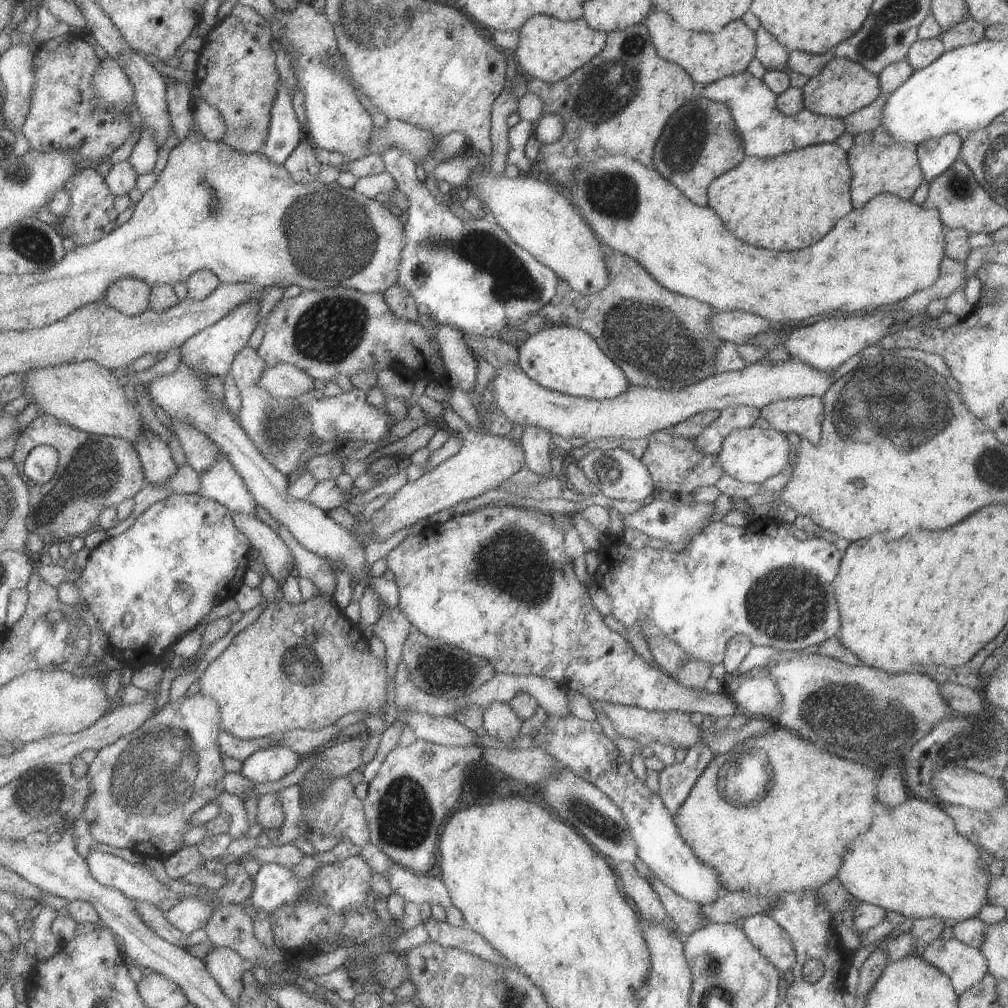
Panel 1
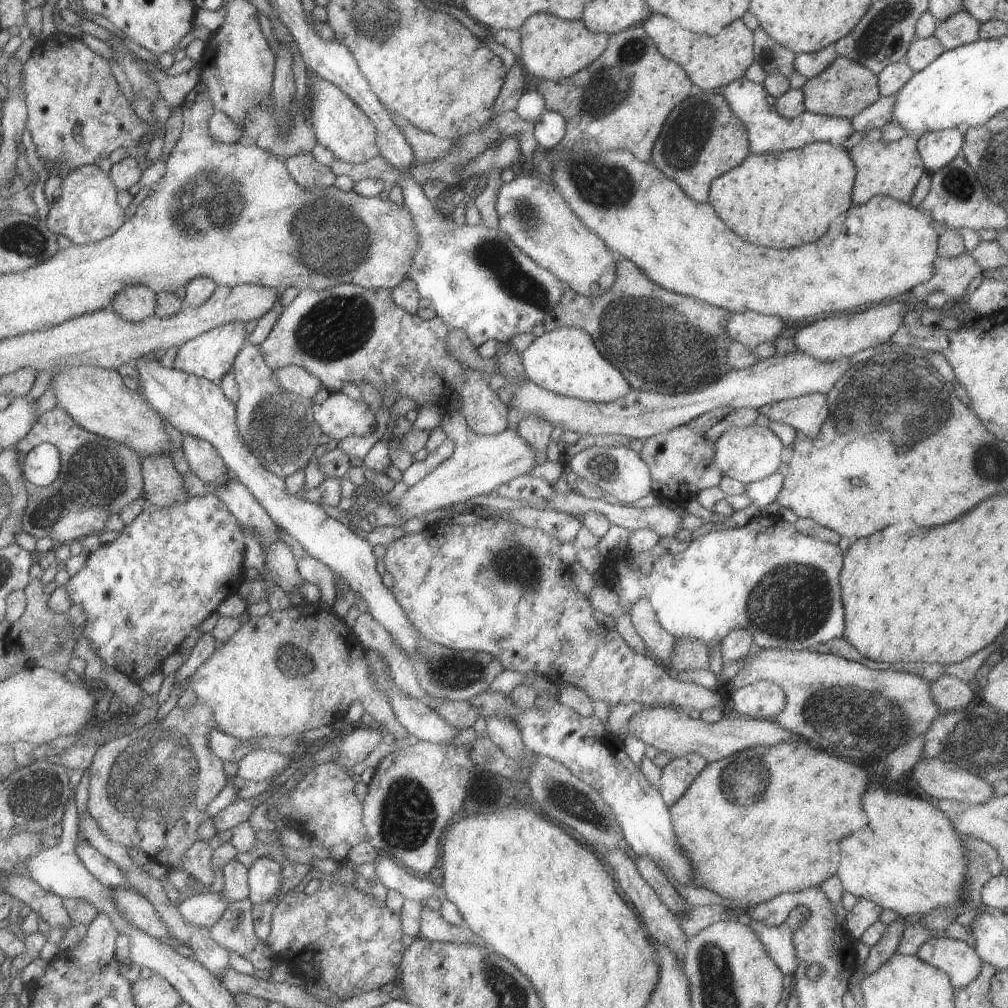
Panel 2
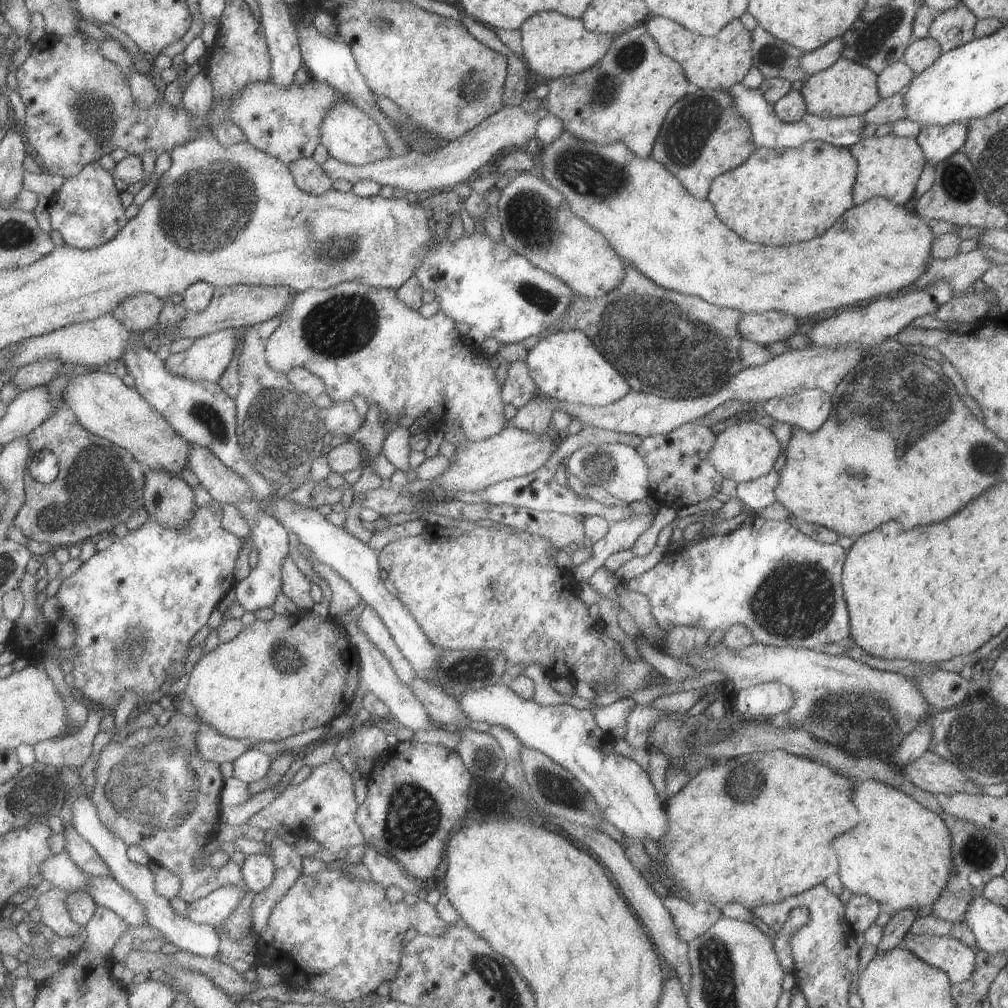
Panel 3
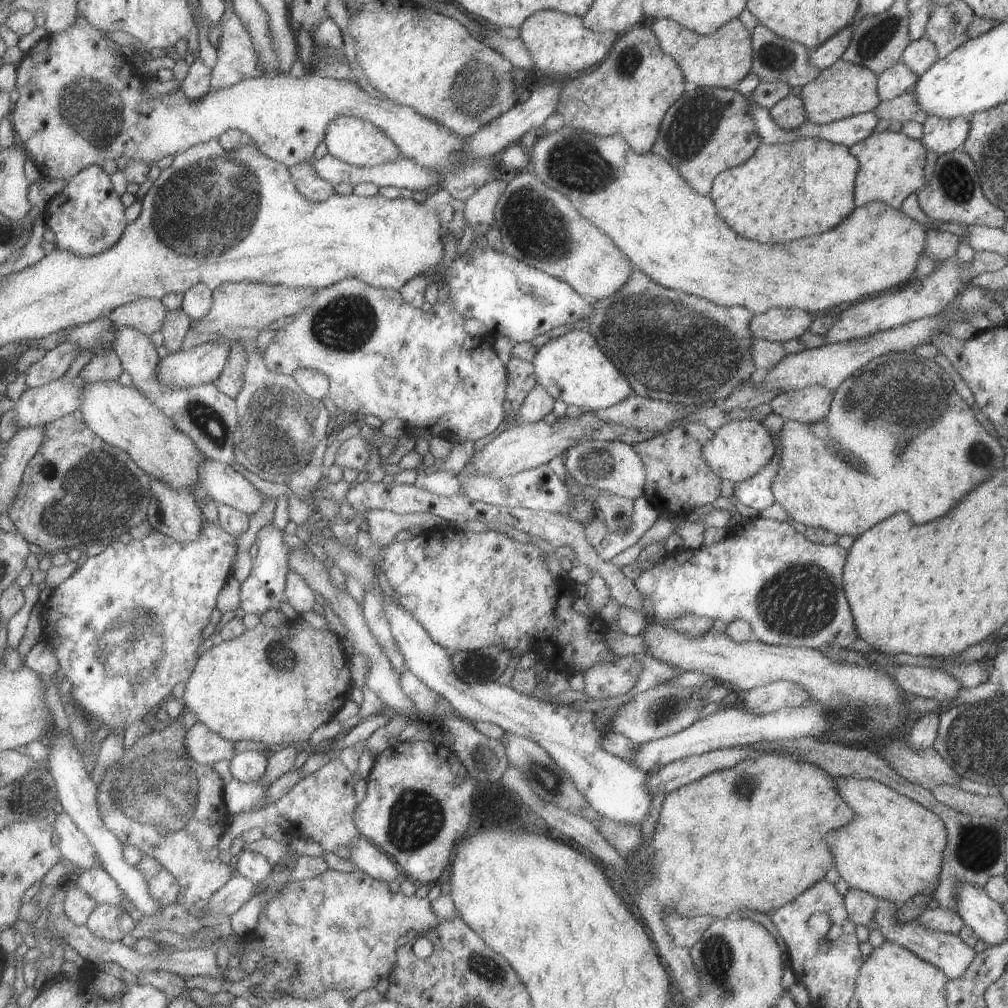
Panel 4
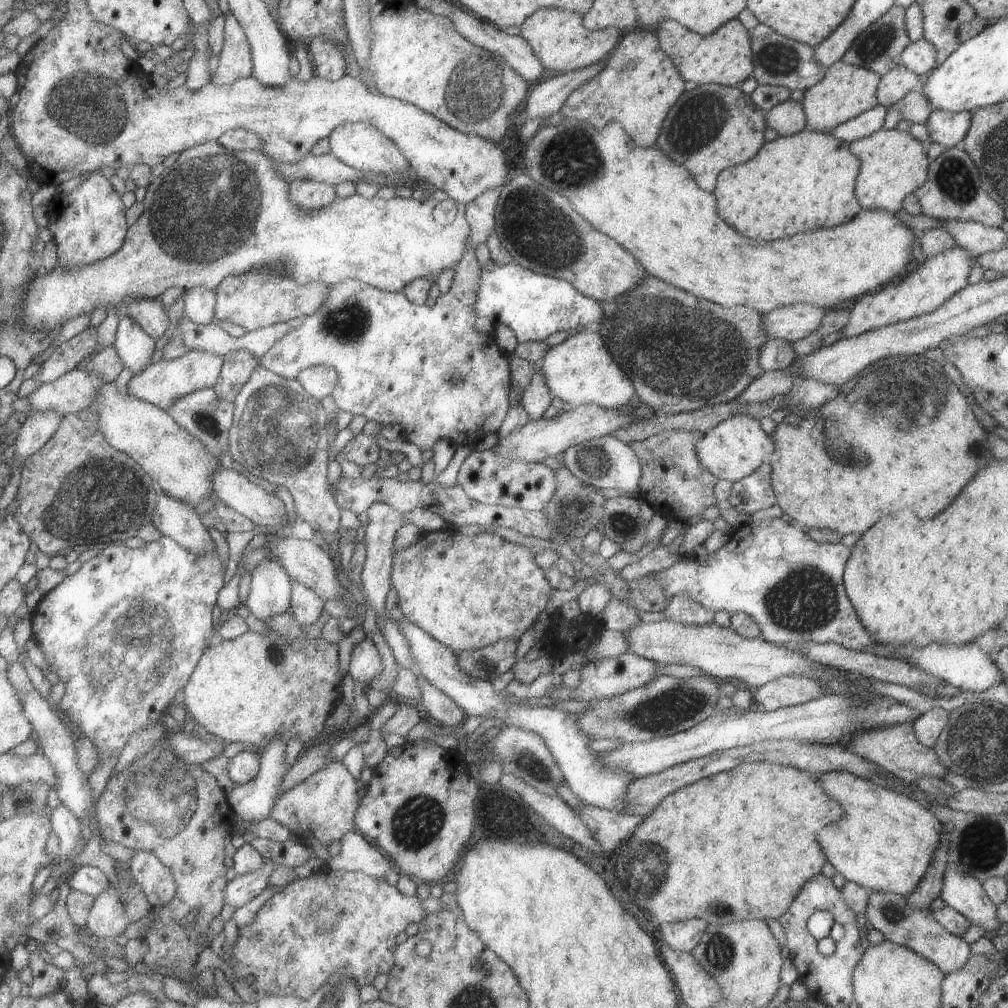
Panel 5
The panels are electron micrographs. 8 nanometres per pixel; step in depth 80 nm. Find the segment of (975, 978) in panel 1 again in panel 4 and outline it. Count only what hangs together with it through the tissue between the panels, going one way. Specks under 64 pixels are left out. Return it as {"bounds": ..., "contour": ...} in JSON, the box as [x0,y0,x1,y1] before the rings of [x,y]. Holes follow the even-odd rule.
{"bounds":[871,899,976,979],"contour":[[[878,899],[871,922],[879,929],[884,940],[900,945],[921,960],[936,966],[944,972],[947,979],[956,979],[959,975],[962,975],[962,972],[970,965],[971,960],[976,955],[973,949],[967,946],[958,935],[930,929],[922,925],[917,919],[900,922],[899,919],[895,919],[895,913],[899,907],[894,902]]]}

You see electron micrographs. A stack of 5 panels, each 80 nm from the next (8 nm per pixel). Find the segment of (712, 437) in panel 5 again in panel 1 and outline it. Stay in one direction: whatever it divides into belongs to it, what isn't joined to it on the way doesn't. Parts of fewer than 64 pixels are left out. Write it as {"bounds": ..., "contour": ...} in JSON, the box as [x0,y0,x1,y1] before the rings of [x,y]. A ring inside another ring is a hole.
{"bounds":[715,426,789,485],"contour":[[[753,426],[729,432],[722,440],[715,457],[723,473],[741,482],[759,485],[766,478],[775,476],[788,466],[789,446],[785,434],[775,429]]]}

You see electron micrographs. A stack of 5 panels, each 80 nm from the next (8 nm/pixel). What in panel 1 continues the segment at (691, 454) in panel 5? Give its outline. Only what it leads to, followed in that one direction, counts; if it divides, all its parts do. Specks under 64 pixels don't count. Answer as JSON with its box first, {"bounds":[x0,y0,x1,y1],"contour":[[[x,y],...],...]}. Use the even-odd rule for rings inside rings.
{"bounds":[640,429,723,496],"contour":[[[661,429],[651,433],[646,439],[647,447],[640,459],[651,475],[655,491],[665,491],[670,496],[689,493],[694,495],[698,490],[715,486],[721,478],[723,472],[717,458],[699,452],[693,438],[672,435],[667,429]]]}

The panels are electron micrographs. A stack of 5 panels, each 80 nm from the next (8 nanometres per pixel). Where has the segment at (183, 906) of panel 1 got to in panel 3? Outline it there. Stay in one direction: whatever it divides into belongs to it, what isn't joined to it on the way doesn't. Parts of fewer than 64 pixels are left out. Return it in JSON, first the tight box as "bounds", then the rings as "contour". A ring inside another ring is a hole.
{"bounds":[187,885,247,928],"contour":[[[225,885],[216,888],[206,897],[187,904],[187,916],[194,923],[205,923],[215,928],[237,908],[247,891],[245,885]]]}

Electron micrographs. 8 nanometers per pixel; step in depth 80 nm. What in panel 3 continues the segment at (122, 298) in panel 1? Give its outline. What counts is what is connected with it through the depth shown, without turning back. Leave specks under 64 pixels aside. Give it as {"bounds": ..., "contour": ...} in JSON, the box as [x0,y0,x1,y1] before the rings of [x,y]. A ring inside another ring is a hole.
{"bounds":[110,293,164,333],"contour":[[[139,293],[122,300],[110,314],[128,331],[145,333],[157,328],[158,314],[164,301],[151,293]]]}

